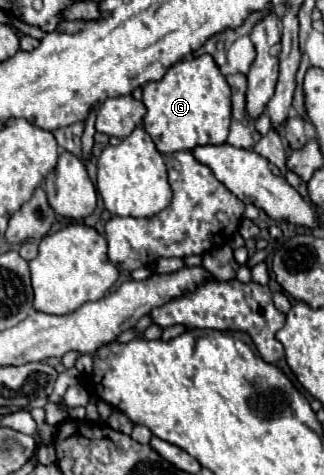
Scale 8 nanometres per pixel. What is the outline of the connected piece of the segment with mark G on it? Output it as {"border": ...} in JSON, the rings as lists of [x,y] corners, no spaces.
{"border":[[[201,54],[191,60],[179,60],[167,70],[167,74],[161,80],[147,82],[143,86],[143,104],[147,108],[147,114],[143,118],[143,128],[153,138],[161,154],[191,150],[199,144],[223,144],[227,140],[229,122],[231,122],[231,88],[225,76],[221,74],[219,66],[215,64],[215,60],[207,54]]]}

